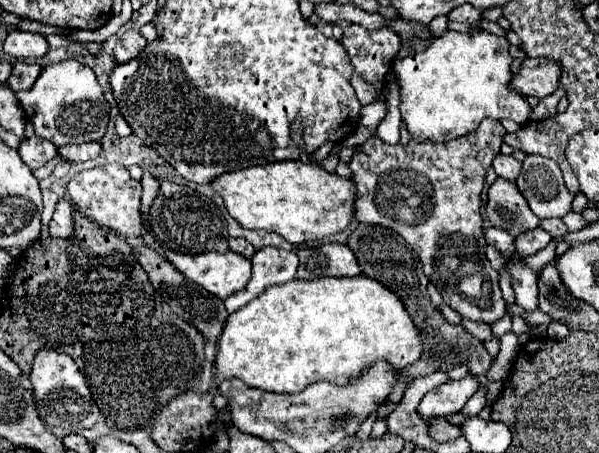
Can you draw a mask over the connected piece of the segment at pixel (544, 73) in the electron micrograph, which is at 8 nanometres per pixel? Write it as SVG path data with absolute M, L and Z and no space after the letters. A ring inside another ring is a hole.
M526 58L516 74L512 74L512 90L522 96L546 98L560 86L560 64L546 58Z

